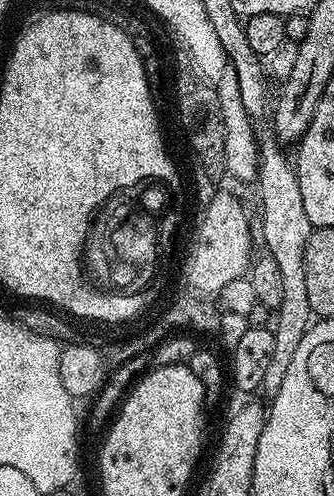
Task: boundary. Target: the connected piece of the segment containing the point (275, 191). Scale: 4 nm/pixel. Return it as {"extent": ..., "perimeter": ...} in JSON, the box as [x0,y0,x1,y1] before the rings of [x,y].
{"extent":[255,139,314,394],"perimeter":[[[262,139],[259,144],[255,188],[261,195],[261,240],[265,243],[264,251],[275,258],[279,274],[283,277],[283,302],[275,310],[275,323],[272,325],[275,350],[271,354],[271,366],[267,366],[267,378],[263,378],[261,383],[261,388],[272,394],[279,390],[279,386],[283,386],[287,366],[291,358],[295,358],[295,350],[299,350],[299,342],[303,342],[303,334],[314,319],[311,302],[307,302],[305,273],[307,238],[311,238],[314,226],[311,218],[307,218],[303,193],[299,190],[299,178],[290,157],[289,160],[285,157],[286,149],[276,139],[268,139]]]}

